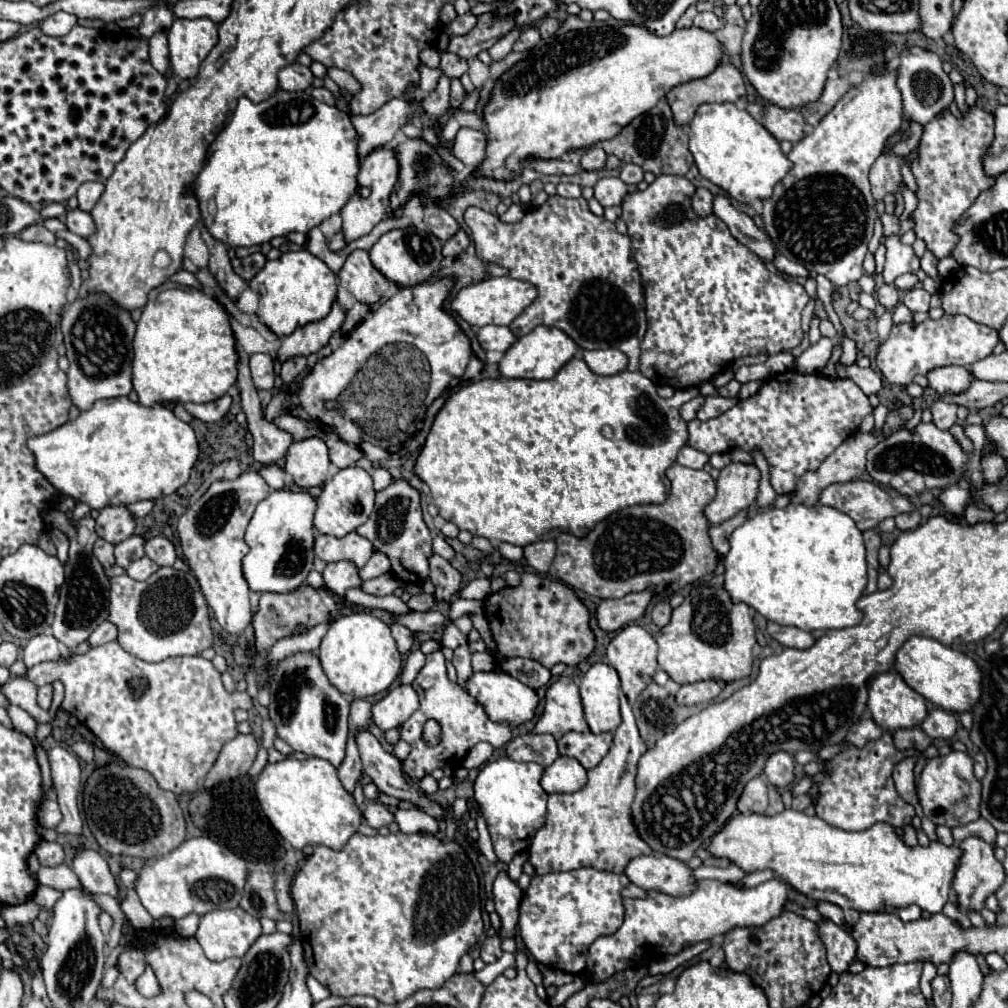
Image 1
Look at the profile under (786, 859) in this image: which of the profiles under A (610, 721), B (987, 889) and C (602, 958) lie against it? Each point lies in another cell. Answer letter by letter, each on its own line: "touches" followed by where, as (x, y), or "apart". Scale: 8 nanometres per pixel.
A: apart
B: touches (955, 871)
C: touches (797, 889)

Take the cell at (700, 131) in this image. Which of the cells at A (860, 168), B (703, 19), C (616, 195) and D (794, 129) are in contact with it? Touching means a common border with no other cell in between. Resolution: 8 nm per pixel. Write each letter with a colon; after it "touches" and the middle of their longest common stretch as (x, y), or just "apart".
A: touches (781, 179)
B: apart
C: apart
D: touches (761, 124)

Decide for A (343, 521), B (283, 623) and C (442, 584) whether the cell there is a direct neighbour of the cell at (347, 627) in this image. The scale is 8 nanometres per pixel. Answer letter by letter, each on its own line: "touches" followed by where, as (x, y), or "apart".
A: apart
B: touches (342, 615)
C: apart

